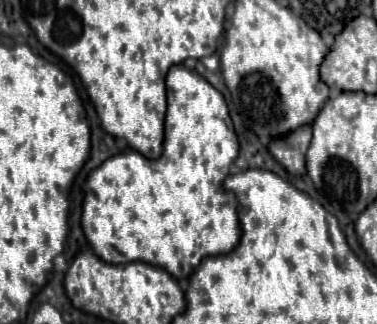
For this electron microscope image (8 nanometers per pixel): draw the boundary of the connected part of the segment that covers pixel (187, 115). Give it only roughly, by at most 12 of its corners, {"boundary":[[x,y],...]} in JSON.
{"boundary":[[167,75],[165,151],[85,183],[97,257],[189,279],[241,241],[227,103]]}

